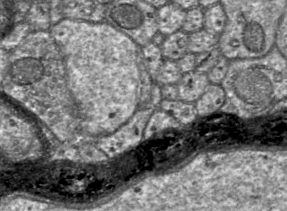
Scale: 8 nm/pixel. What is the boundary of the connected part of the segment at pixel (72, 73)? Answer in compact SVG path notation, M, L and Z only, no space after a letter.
M63 18L49 29L66 68L66 82L76 103L81 129L92 136L114 133L139 107L140 47L106 21Z

